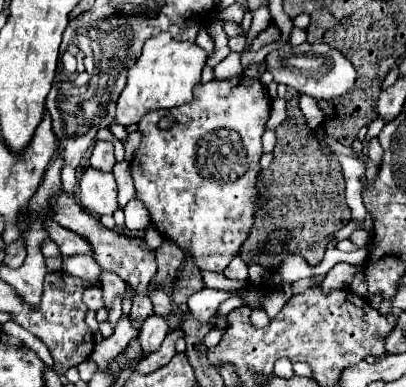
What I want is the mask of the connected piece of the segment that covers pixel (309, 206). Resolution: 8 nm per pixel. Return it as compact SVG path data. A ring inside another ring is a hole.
M293 94L287 100L287 118L283 124L277 126L277 144L273 150L273 162L267 170L259 172L259 212L255 216L255 224L249 232L249 238L245 240L241 248L241 258L245 264L261 264L267 270L279 270L287 254L299 254L305 258L309 266L317 266L327 250L327 244L335 238L335 232L339 232L349 220L351 210L345 202L345 180L341 174L341 166L335 158L329 158L317 142L317 136L313 130L309 130L305 116L299 110L299 94Z

